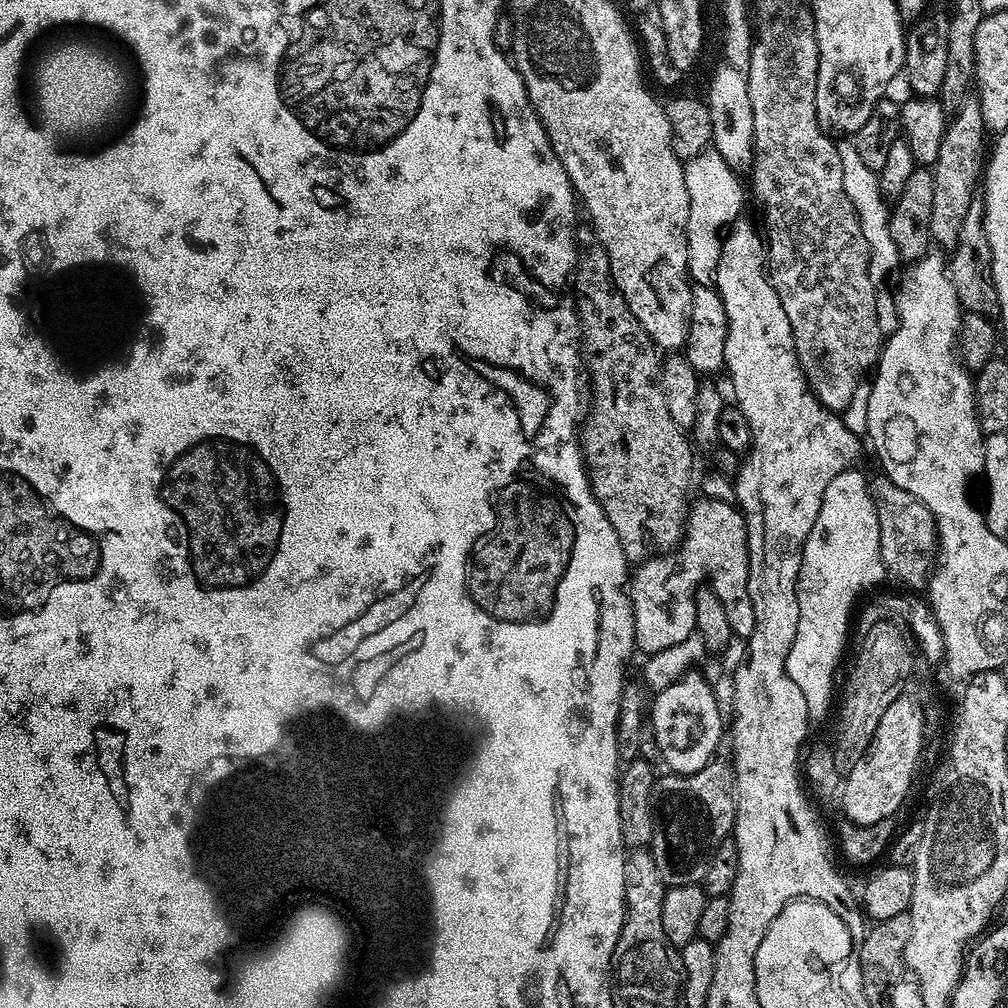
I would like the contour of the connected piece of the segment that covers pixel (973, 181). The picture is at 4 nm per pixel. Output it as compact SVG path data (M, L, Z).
M965 98L953 112L956 113L953 116L951 113L947 121L942 146L938 150L938 158L932 168L934 206L930 214L930 230L933 241L944 250L956 247L958 230L962 228L962 218L970 206L972 197L977 195L978 181L986 168L986 144L984 148L986 129L982 122L979 99Z

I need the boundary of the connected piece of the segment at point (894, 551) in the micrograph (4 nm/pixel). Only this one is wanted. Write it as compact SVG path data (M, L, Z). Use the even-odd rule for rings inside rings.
M878 474L877 476L876 478L874 476L869 481L869 488L871 490L871 500L874 502L875 513L878 516L879 553L882 554L884 569L891 579L894 577L900 583L910 587L907 589L923 589L927 585L929 572L933 567L938 544L936 520L930 514L929 508L920 499L915 498L914 494L910 494L908 490L904 490L883 474Z

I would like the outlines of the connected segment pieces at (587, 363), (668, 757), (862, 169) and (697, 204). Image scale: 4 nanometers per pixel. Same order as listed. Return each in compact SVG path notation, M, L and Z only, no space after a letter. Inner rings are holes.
M586 318L590 324L580 324L580 335L582 337L582 364L586 369L586 376L592 379L592 413L587 413L586 419L582 424L582 431L579 433L580 453L584 456L584 467L588 469L588 481L592 487L592 493L602 506L606 518L610 518L610 526L614 526L614 534L618 534L618 542L622 546L625 558L630 562L643 562L649 556L657 555L658 550L667 554L677 547L681 536L684 535L684 525L688 519L690 499L688 500L688 479L692 476L692 452L693 445L686 435L685 429L678 427L674 418L670 418L670 410L666 410L666 398L664 389L660 387L660 365L662 363L661 353L656 344L642 330L642 322L622 322L628 318L620 318L620 322L598 322L598 318Z
M693 670L681 680L655 693L650 704L650 736L656 739L656 748L664 759L669 773L685 776L702 770L717 755L720 735L726 732L726 716L715 701L715 690L707 676Z
M850 138L848 140L839 139L836 146L838 158L842 158L842 190L846 190L846 198L850 198L858 214L858 224L862 226L862 235L866 238L866 246L870 250L870 278L874 282L876 291L876 313L880 330L881 333L890 334L900 321L896 313L894 277L902 264L898 246L894 246L894 238L890 238L890 226L888 225L890 204L880 189L879 175L874 170L870 170L866 162L862 162L855 141Z
M714 150L698 154L684 164L686 194L690 194L690 218L686 229L688 275L696 284L711 285L716 279L726 229L741 219L746 188L740 185L737 169L731 168Z

